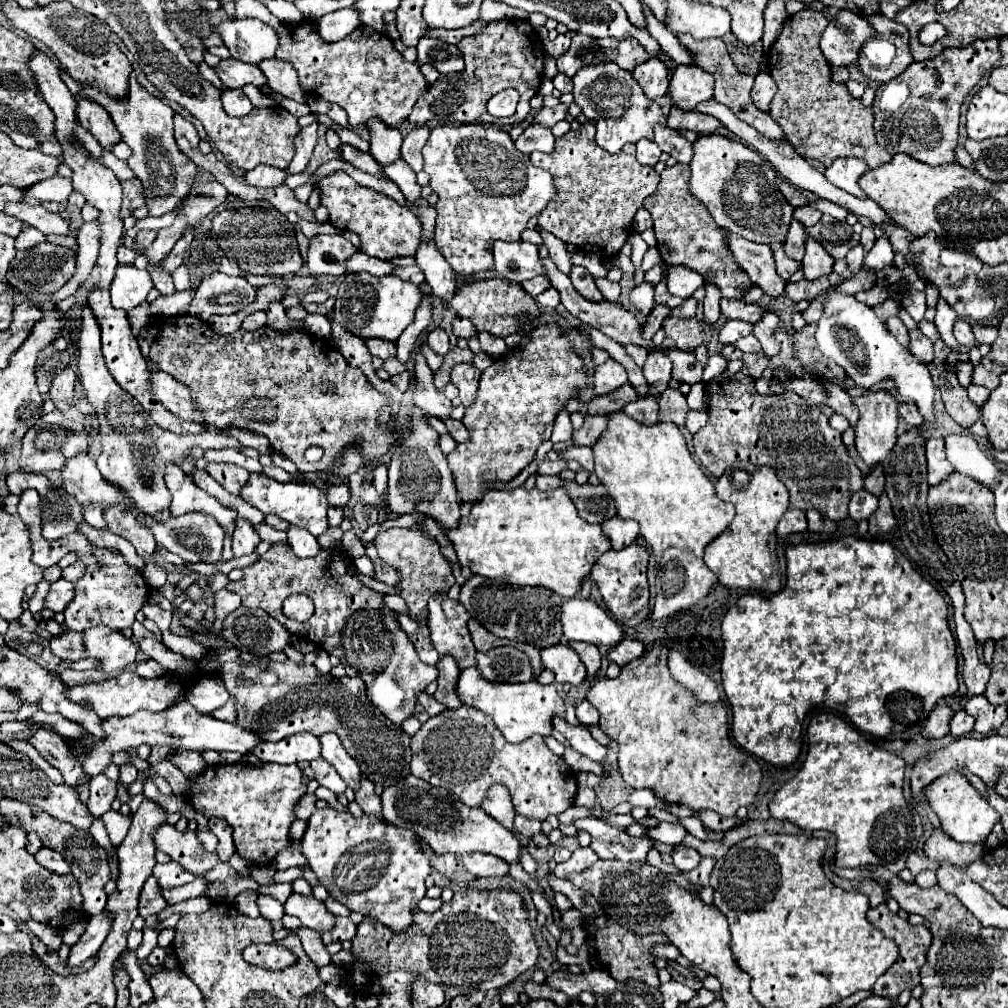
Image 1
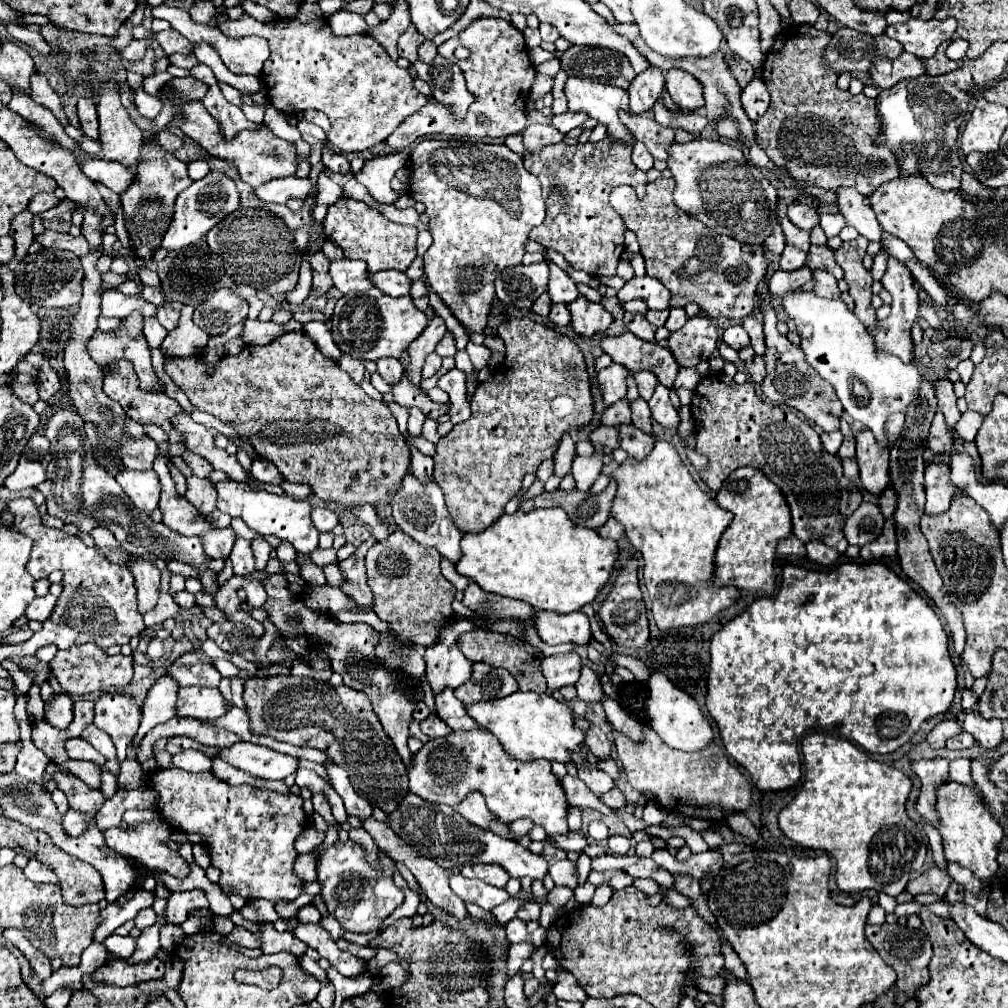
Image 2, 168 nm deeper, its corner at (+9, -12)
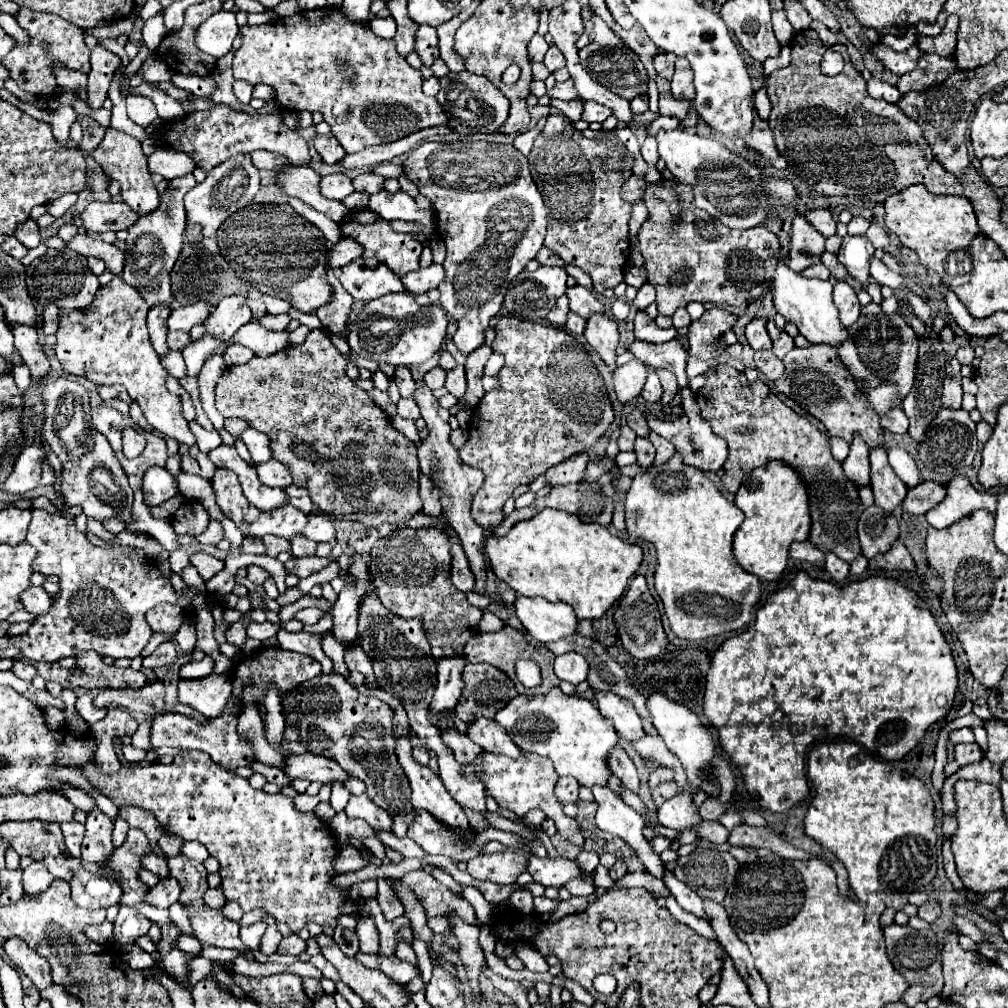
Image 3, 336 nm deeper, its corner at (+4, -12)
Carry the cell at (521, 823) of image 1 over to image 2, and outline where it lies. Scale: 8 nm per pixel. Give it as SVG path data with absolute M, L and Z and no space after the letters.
M523 818L523 820L515 820L515 822L511 822L509 828L511 828L511 834L523 836L523 834L529 834L529 830L533 828L533 824L531 824L531 820Z

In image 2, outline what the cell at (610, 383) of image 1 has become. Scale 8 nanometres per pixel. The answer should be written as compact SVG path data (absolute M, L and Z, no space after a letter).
M615 362L609 368L605 368L597 374L601 392L603 392L603 400L605 400L607 406L625 398L625 392L627 392L627 382L625 380L627 380L627 376L629 376L629 370L623 368L621 364L615 364Z

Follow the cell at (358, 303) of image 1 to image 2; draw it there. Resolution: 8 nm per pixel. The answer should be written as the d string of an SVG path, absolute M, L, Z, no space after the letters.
M371 288L365 294L345 294L337 300L329 326L339 350L365 362L379 358L401 358L409 344L425 330L427 316L415 308L411 296L391 298L377 288Z

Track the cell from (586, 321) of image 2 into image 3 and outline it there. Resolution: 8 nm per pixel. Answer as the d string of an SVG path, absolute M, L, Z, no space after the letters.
M590 314L584 328L584 338L600 354L600 358L614 372L616 368L616 344L618 344L618 324L608 314Z

